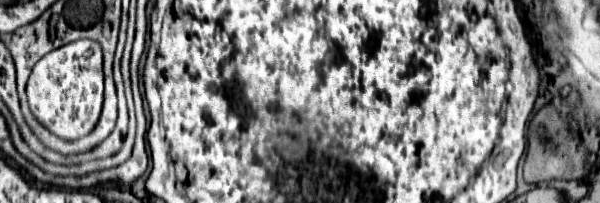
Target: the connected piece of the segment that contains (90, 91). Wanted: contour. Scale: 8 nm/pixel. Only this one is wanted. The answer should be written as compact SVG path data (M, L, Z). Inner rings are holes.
M78 40L46 54L38 60L26 84L28 106L34 118L62 140L78 140L94 130L102 112L102 92L102 48L90 40Z

